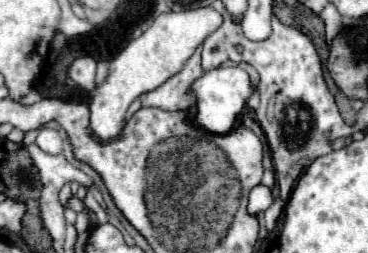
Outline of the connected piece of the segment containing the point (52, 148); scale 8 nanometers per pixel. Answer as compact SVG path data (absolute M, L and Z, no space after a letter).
M40 129L40 135L36 139L36 145L42 151L50 153L50 155L62 153L62 139L60 139L58 131L54 131L54 129Z

